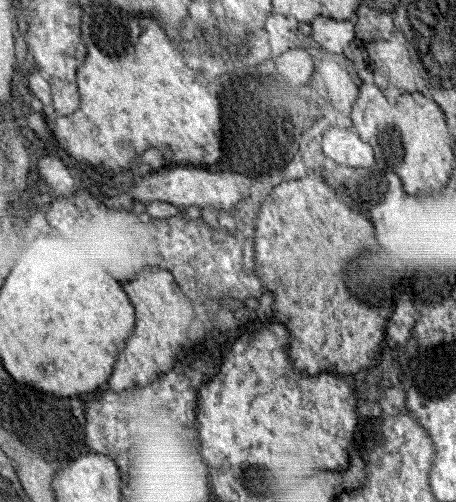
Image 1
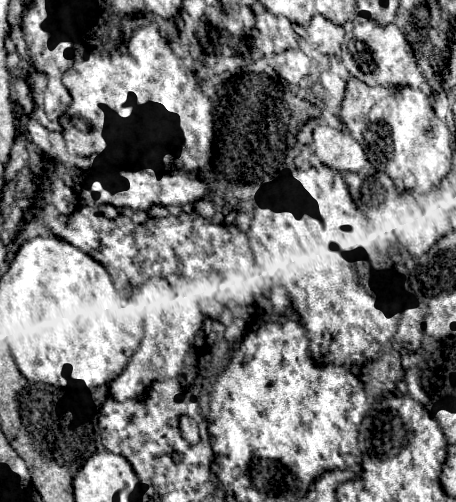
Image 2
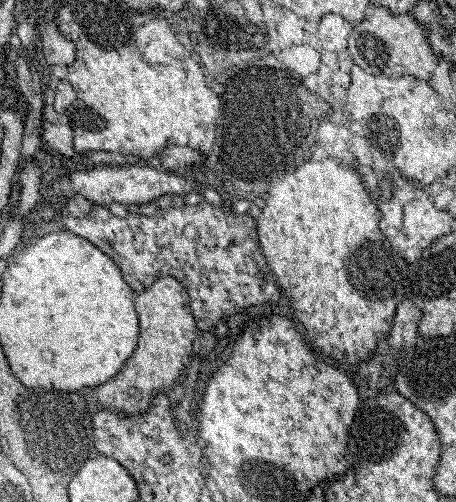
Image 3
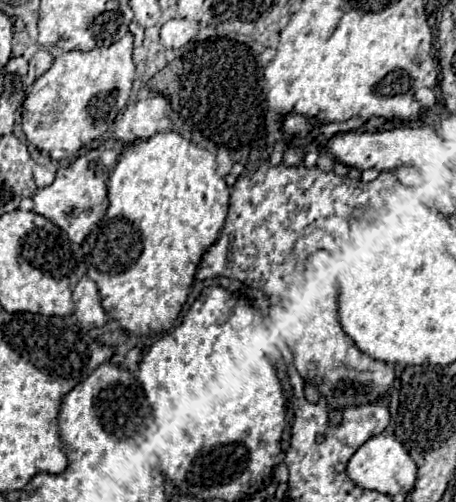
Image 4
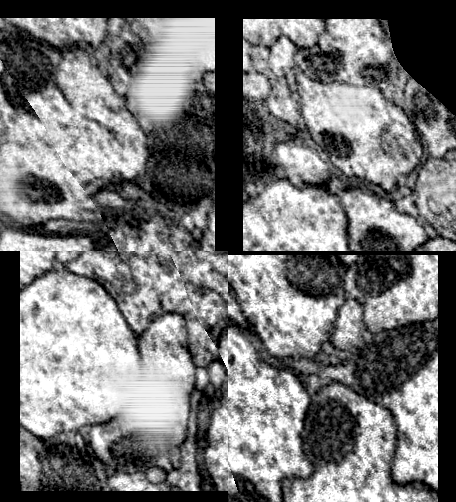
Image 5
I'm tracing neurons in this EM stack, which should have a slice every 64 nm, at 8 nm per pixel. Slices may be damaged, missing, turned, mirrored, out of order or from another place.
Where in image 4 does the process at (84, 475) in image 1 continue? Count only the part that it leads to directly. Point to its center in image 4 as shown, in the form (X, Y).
(381, 464)

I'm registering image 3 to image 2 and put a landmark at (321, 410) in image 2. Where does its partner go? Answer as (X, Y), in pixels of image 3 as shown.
(313, 413)

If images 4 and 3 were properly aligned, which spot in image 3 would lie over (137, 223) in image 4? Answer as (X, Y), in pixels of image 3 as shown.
(352, 246)

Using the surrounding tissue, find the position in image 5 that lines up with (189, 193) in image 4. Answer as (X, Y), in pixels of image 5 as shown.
(266, 246)

